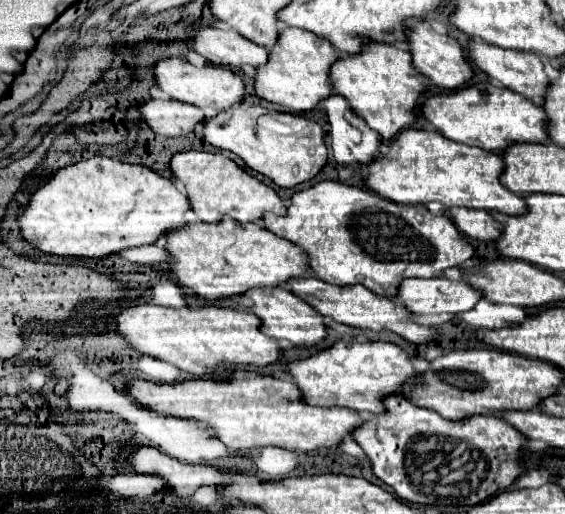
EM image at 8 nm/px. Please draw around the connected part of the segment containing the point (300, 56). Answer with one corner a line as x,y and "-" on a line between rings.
286,27
280,33
278,45
270,49
270,61
264,67
258,67
254,89
262,99
288,107
292,113
312,111
320,101
334,95
328,75
332,63
338,59
340,55
330,41
306,29

